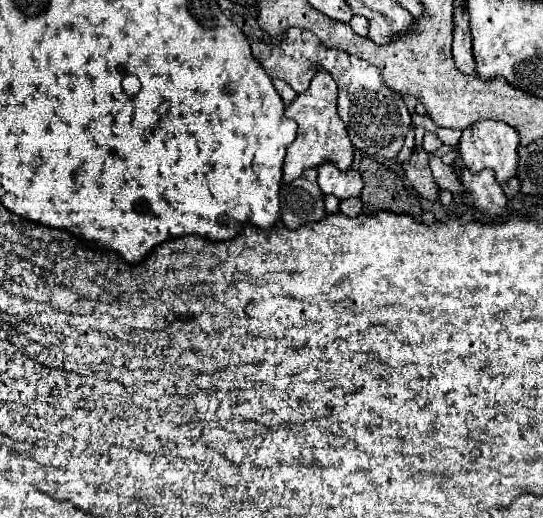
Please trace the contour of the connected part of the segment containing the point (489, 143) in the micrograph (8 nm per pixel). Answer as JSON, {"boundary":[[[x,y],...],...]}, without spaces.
{"boundary":[[[478,120],[476,124],[472,124],[470,128],[466,128],[460,136],[460,156],[464,160],[464,164],[472,170],[472,172],[480,172],[484,168],[492,168],[496,172],[496,180],[500,184],[504,184],[508,178],[512,178],[516,174],[516,166],[518,166],[518,132],[512,130],[506,122],[498,122],[498,120]]]}

